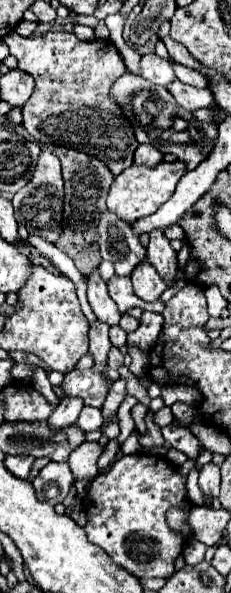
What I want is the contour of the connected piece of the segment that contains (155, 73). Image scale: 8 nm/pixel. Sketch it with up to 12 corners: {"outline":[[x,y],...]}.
{"outline":[[156,53],[140,59],[140,77],[170,87],[176,75]]}

